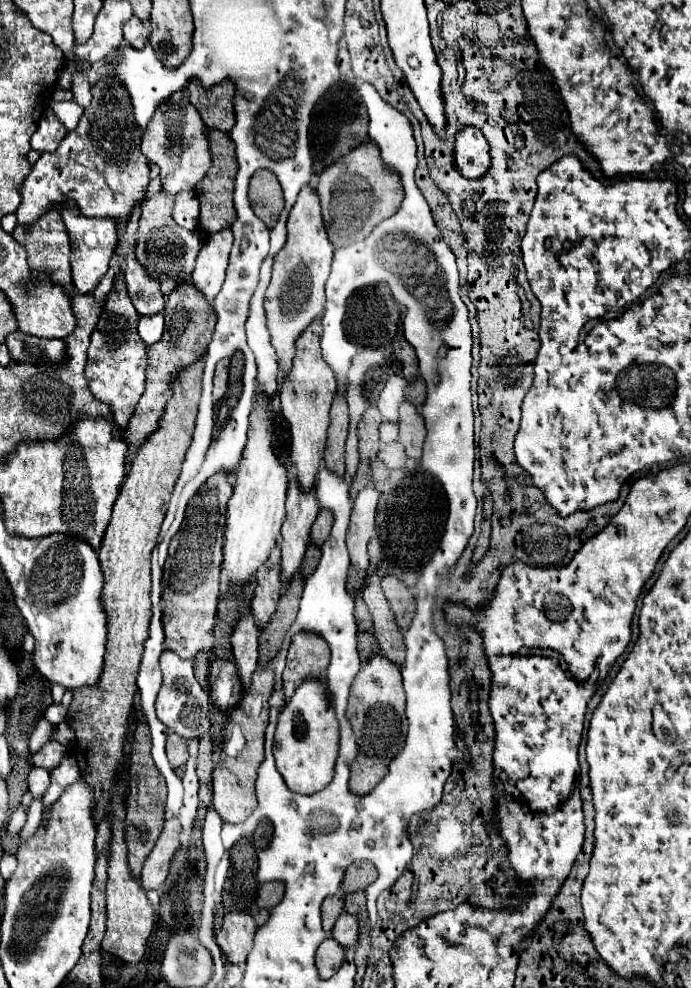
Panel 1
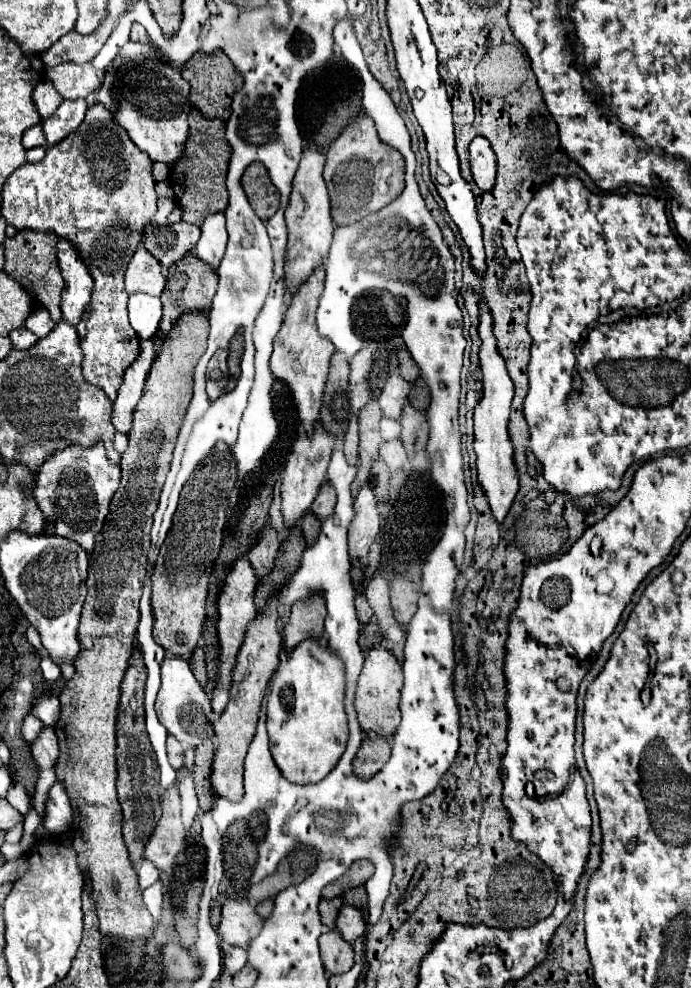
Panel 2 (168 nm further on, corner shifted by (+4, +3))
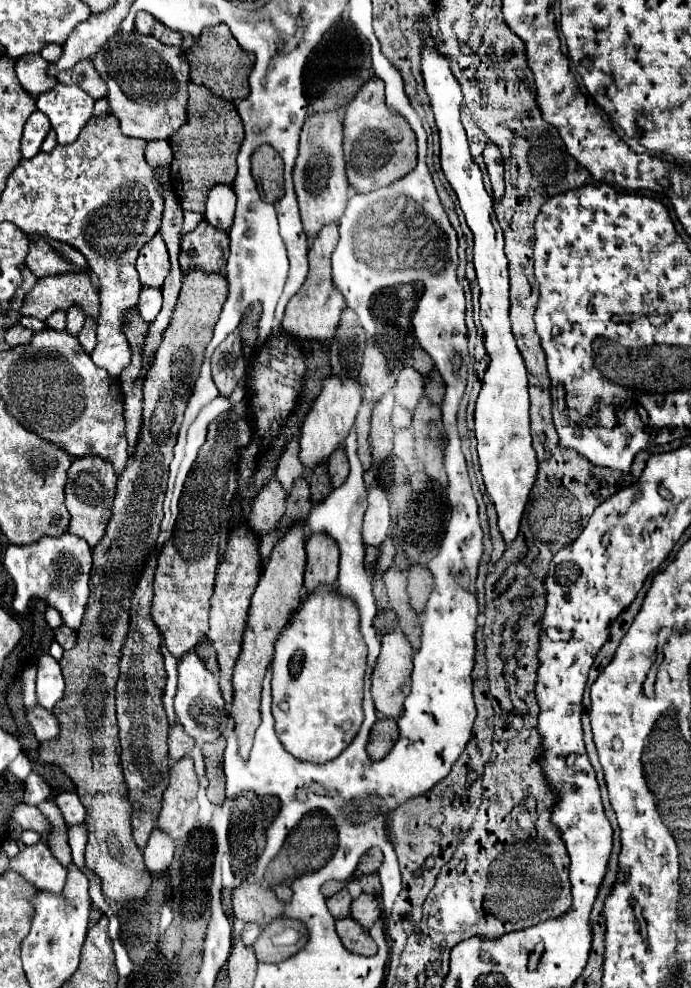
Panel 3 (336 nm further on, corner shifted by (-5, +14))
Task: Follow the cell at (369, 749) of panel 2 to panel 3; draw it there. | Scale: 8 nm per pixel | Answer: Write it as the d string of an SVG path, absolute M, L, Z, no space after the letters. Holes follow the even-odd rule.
M379 717L377 723L371 729L371 737L367 743L367 753L371 759L383 759L395 745L397 741L397 723L393 719L387 717Z

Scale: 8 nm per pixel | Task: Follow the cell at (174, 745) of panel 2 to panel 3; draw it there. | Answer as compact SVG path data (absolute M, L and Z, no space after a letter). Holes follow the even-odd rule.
M177 723L169 731L169 757L183 759L185 755L191 753L191 749L193 749L193 739L187 737L187 733L183 731L183 727Z

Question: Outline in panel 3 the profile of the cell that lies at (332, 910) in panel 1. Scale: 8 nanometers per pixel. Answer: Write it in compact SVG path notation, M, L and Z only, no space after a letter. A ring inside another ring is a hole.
M341 889L339 893L327 897L327 907L331 911L333 917L341 919L341 917L349 917L349 911L351 911L351 895L347 889Z

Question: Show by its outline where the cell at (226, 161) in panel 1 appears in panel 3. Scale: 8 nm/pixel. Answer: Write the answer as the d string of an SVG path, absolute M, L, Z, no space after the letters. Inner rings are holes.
M189 83L187 123L169 139L173 149L171 185L185 211L203 213L207 193L215 185L231 185L237 173L235 157L243 141L243 123L235 105L215 97L207 87Z

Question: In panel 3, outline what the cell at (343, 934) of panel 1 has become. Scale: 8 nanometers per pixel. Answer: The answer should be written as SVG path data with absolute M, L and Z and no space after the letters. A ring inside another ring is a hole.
M361 893L353 905L351 905L351 917L355 921L359 921L359 925L363 925L365 929L369 929L379 917L381 917L381 909L379 909L379 901L375 895L367 895Z

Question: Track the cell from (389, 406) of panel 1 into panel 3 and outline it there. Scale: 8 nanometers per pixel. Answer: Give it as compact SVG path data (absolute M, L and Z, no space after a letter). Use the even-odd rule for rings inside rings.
M405 367L397 377L393 395L397 405L405 409L415 409L417 401L423 397L423 377L413 367Z

